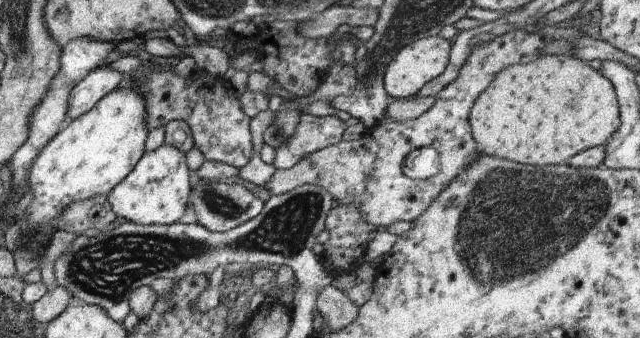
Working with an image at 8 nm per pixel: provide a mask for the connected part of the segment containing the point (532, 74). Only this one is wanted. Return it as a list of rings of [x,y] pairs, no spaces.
[[[546,55],[539,59],[534,59],[529,63],[515,64],[503,68],[494,80],[479,94],[479,97],[472,103],[472,108],[469,116],[469,123],[472,129],[472,136],[475,138],[475,143],[478,151],[481,154],[487,154],[498,158],[505,158],[520,164],[531,164],[534,166],[557,165],[557,163],[568,163],[567,159],[571,159],[575,154],[588,150],[589,148],[600,146],[612,137],[619,129],[621,118],[619,117],[618,99],[616,96],[613,84],[601,75],[599,70],[591,68],[587,62],[578,60],[575,57],[566,55]]]

